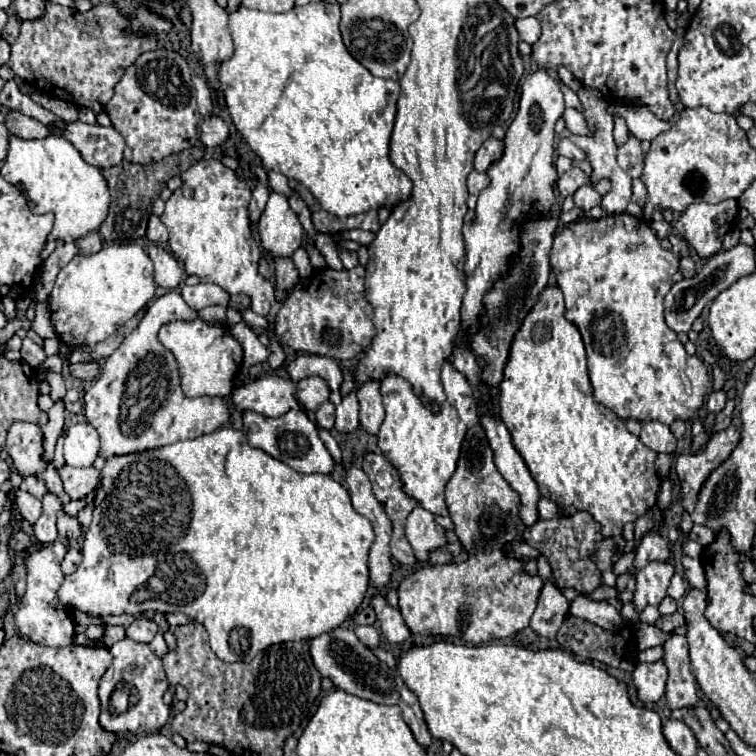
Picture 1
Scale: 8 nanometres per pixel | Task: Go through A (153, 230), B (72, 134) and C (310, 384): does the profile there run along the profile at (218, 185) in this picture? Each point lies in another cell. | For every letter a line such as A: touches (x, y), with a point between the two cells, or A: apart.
A: touches (166, 228)
B: apart
C: apart

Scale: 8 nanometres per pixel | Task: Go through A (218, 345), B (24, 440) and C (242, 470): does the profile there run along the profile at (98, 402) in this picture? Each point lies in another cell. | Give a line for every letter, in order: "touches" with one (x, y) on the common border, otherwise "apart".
A: touches (178, 363)
B: apart
C: touches (166, 444)

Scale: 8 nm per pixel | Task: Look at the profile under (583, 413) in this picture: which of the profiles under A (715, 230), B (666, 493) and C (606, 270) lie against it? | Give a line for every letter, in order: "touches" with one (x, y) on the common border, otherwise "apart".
A: apart
B: touches (658, 491)
C: touches (585, 357)

